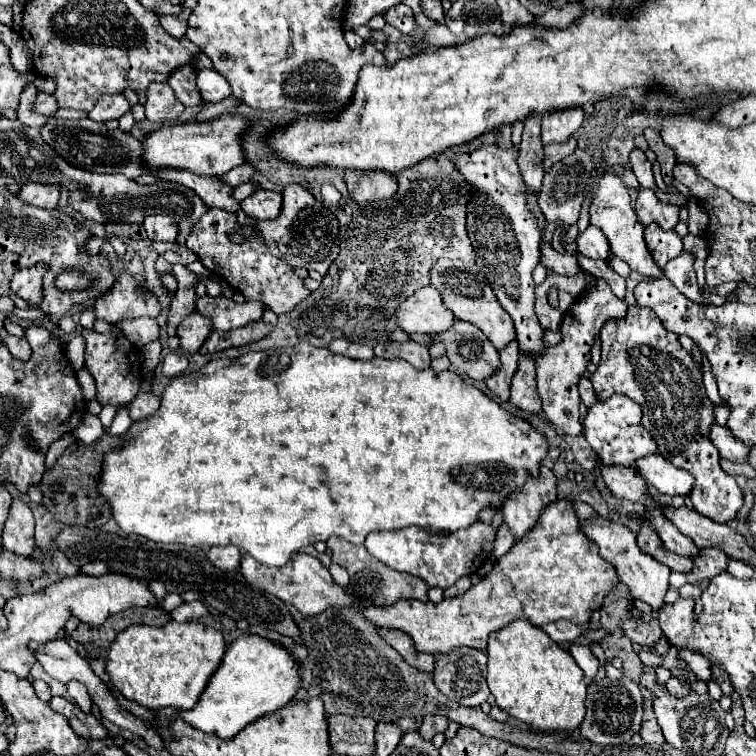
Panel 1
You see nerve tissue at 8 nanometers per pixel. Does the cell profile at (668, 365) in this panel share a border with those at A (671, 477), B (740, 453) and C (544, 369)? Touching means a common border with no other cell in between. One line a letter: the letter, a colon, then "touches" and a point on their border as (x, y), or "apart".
A: touches (680, 468)
B: touches (712, 441)
C: touches (613, 318)

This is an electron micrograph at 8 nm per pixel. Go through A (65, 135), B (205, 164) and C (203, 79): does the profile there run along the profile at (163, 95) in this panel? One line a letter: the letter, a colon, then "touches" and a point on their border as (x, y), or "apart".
A: apart
B: touches (171, 122)
C: apart

